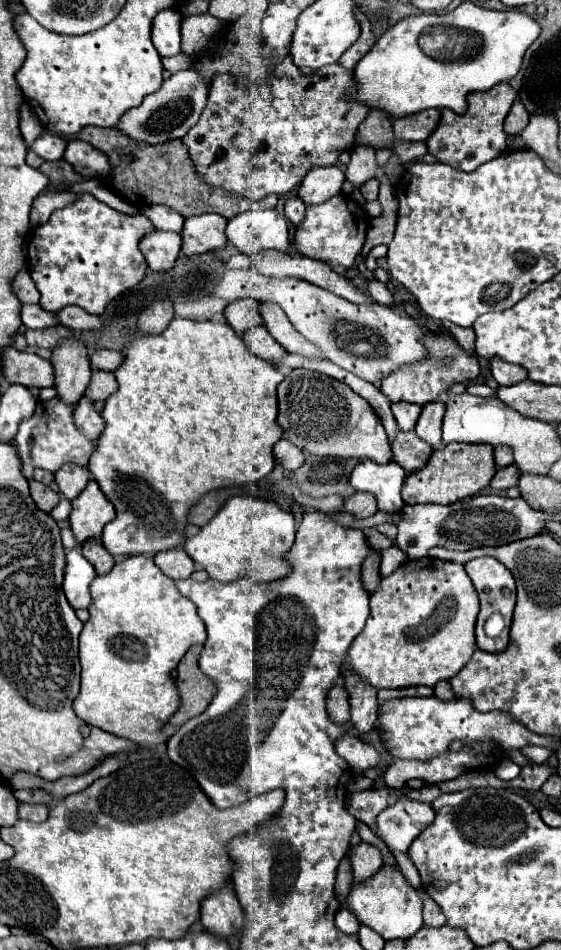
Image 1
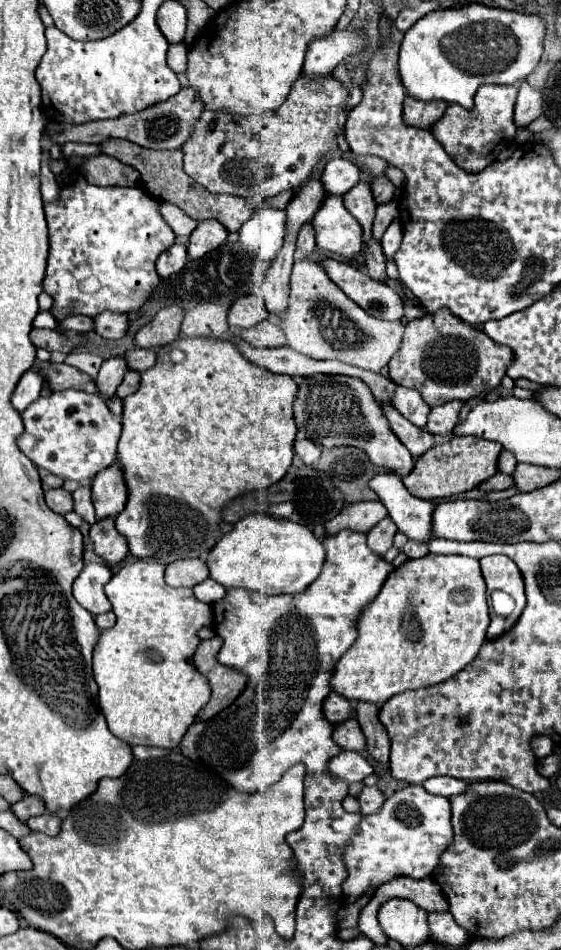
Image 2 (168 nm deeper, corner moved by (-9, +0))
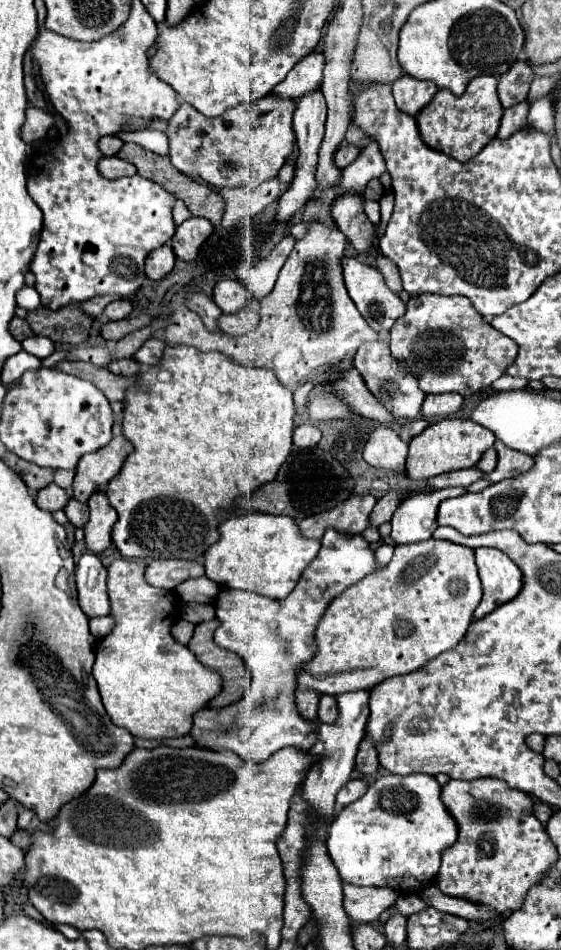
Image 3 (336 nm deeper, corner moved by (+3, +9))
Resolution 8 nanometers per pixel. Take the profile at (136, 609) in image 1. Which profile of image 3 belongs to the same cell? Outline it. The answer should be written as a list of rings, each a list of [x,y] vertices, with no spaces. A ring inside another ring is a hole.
[[[122,556],[108,566],[108,598],[112,606],[110,616],[114,618],[114,628],[108,636],[104,636],[98,642],[92,676],[98,684],[102,704],[116,726],[130,730],[132,736],[148,740],[178,738],[190,732],[192,714],[204,708],[206,702],[214,698],[216,692],[220,692],[222,678],[214,670],[202,666],[186,646],[178,644],[172,638],[170,628],[176,616],[180,616],[180,602],[174,596],[174,592],[158,590],[148,582],[144,582],[146,580],[144,570],[146,570],[144,560],[126,560]]]

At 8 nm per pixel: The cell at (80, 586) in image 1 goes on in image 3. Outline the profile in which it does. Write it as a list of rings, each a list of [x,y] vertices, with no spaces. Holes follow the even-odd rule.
[[[84,554],[76,564],[76,588],[78,602],[86,616],[106,616],[110,614],[110,600],[106,594],[106,568],[94,554]]]

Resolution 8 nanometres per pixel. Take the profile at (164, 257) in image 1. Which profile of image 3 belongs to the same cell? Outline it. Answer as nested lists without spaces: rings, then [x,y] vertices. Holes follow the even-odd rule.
[[[164,244],[164,246],[160,246],[148,254],[146,276],[150,280],[162,280],[174,268],[174,262],[176,262],[176,254],[174,254],[172,246]]]

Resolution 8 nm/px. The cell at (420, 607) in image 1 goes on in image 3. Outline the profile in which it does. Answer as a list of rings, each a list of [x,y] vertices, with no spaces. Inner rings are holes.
[[[434,538],[418,544],[400,544],[394,548],[388,566],[362,578],[328,606],[314,634],[318,644],[316,656],[298,670],[298,686],[338,696],[352,690],[372,690],[386,678],[420,670],[420,666],[454,648],[464,638],[480,598],[482,586],[472,548]]]

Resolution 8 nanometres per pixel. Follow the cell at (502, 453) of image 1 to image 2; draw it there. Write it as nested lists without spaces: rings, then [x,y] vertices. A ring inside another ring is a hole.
[[[504,449],[504,451],[500,453],[500,457],[498,457],[498,471],[504,473],[504,475],[512,475],[516,463],[518,463],[518,461],[514,459],[514,455],[510,455],[510,451]]]

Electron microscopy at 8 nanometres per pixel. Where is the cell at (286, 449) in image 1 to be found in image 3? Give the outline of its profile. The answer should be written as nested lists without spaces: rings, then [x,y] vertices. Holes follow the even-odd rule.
[[[300,424],[294,430],[296,448],[314,448],[320,442],[320,430],[314,424]]]

